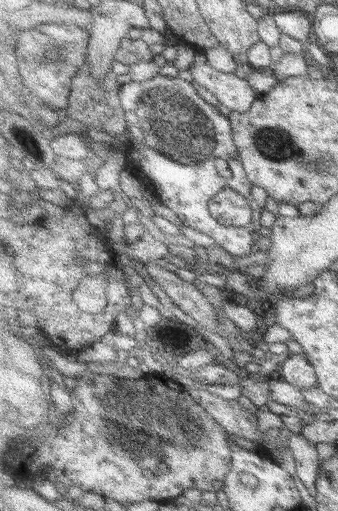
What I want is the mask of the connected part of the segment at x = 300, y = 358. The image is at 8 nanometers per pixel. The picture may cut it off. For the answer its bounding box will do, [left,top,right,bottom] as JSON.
[277,354,319,390]

